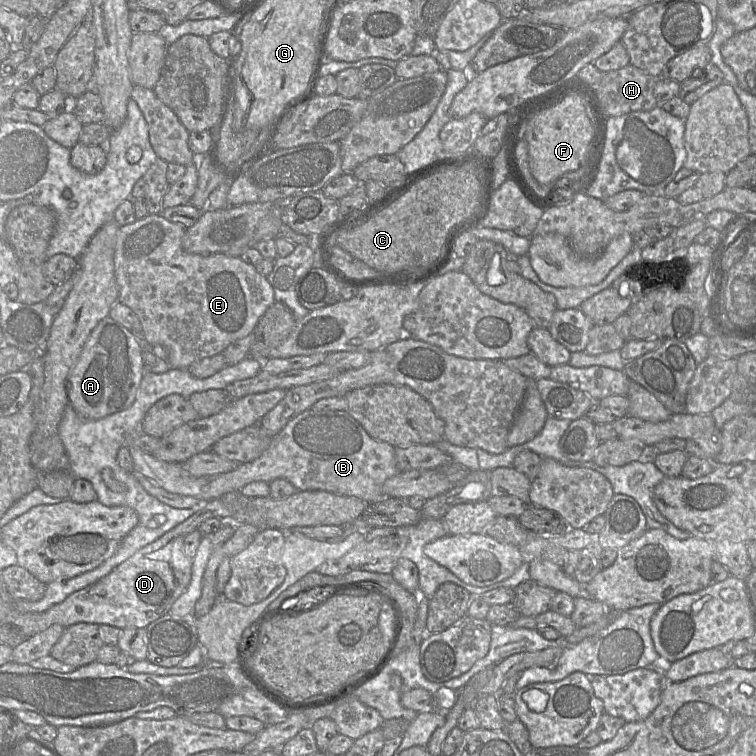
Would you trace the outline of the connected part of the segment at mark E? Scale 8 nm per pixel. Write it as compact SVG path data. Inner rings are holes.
M150 214L134 223L120 227L115 243L114 273L119 289L118 302L131 308L138 316L145 340L150 345L160 345L168 353L168 362L172 368L188 369L193 363L214 355L220 354L234 341L252 333L260 317L275 302L274 290L266 277L257 272L254 265L244 262L240 257L228 256L226 253L209 255L190 254L182 248L182 238L186 228L180 223L173 223L158 214Z

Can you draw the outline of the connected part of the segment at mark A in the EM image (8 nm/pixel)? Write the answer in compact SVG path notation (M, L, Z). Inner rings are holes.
M106 317L91 332L69 375L69 404L88 420L125 410L135 401L143 374L141 342L127 328Z

